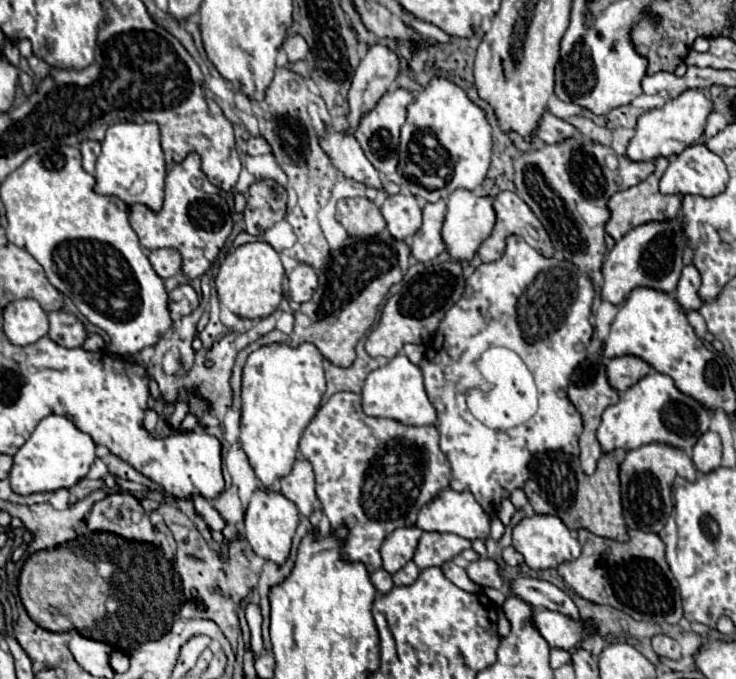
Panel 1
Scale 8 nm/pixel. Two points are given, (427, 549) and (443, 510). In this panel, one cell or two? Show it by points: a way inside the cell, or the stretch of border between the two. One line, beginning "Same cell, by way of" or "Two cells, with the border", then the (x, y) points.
Two cells, with the border (423, 532), (449, 532), (452, 534), (457, 534), (462, 538), (466, 538), (466, 540), (472, 541)

